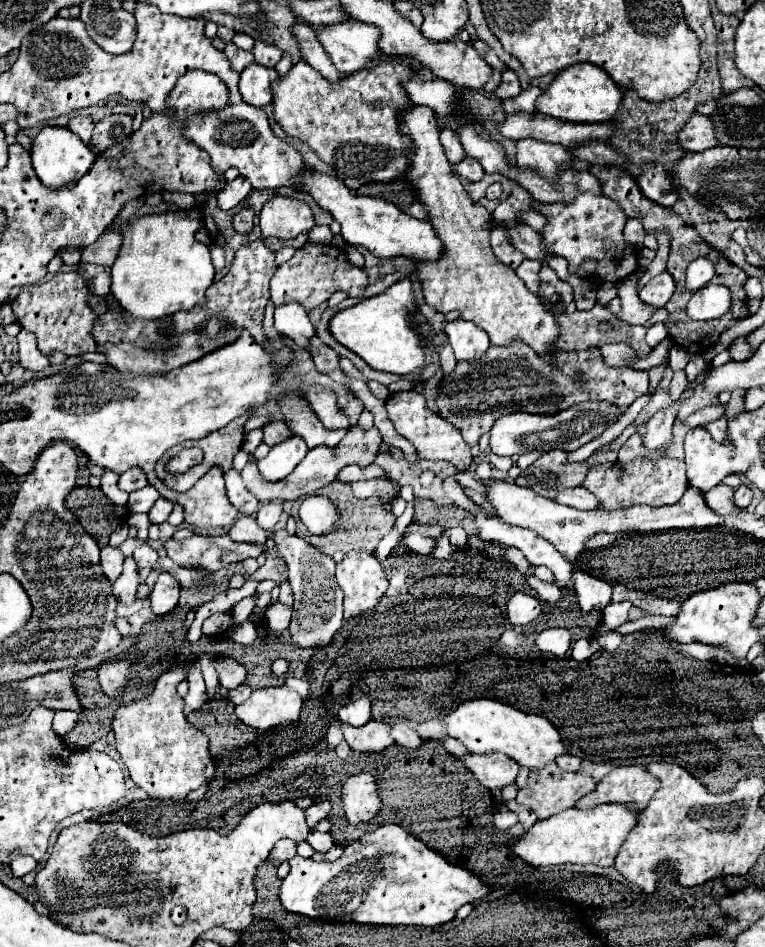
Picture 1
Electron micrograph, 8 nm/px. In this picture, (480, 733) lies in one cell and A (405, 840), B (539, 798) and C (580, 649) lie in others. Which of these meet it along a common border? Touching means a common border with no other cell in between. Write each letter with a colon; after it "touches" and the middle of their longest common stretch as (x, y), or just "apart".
A: apart
B: touches (542, 767)
C: apart

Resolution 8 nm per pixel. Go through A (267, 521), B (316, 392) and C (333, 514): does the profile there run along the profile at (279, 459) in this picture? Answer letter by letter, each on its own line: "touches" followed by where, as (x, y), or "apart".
A: apart
B: apart
C: apart

